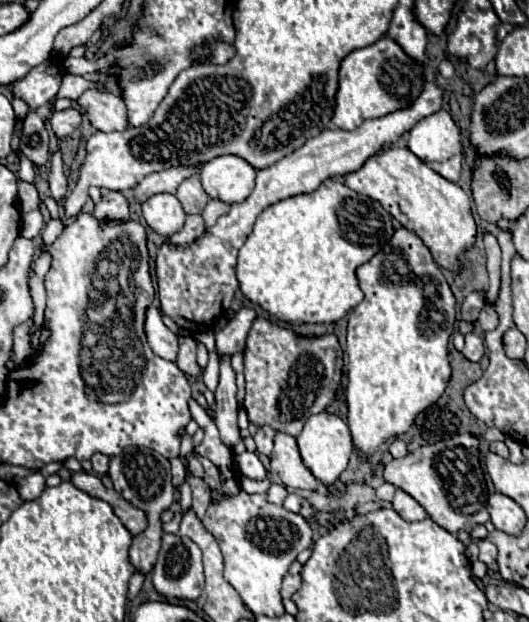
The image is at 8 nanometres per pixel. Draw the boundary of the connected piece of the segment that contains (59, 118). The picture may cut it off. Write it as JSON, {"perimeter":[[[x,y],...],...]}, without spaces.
{"perimeter":[[[69,107],[65,111],[53,111],[49,123],[51,123],[51,129],[55,131],[55,135],[59,139],[63,139],[63,137],[71,135],[75,129],[79,129],[79,125],[81,125],[81,111],[77,107]]]}

